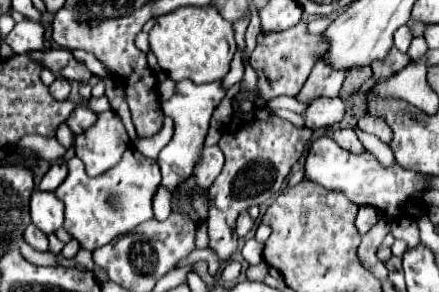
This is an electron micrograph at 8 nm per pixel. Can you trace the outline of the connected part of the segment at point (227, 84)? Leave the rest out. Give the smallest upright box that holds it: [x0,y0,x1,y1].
[222,52,244,90]

